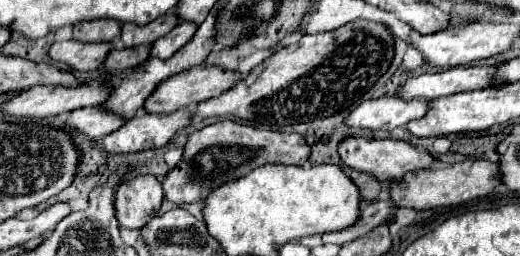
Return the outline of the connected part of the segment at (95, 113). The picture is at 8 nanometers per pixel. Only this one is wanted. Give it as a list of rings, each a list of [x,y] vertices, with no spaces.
[[[99,105],[99,107],[81,107],[71,111],[65,125],[67,129],[85,133],[89,137],[105,137],[111,131],[117,131],[119,127],[123,127],[125,123],[127,119],[109,113]]]

